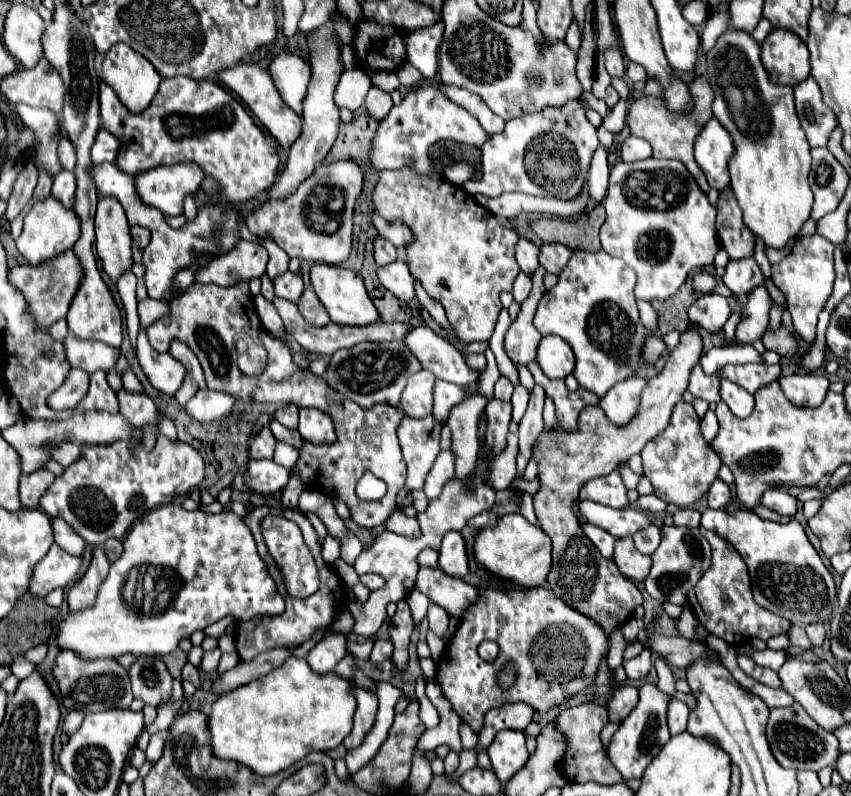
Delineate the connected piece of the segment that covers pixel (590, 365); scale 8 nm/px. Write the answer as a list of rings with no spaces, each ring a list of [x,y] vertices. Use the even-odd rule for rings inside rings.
[[[573,250],[571,260],[559,274],[555,288],[547,290],[535,312],[535,328],[547,336],[561,336],[575,354],[575,370],[579,386],[599,398],[621,380],[635,376],[643,368],[645,326],[635,304],[635,272],[619,258],[607,252]]]

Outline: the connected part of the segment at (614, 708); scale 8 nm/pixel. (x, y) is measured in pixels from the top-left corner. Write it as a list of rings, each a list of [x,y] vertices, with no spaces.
[[[631,684],[617,686],[615,692],[607,698],[607,712],[609,712],[609,722],[621,722],[623,718],[629,716],[629,712],[635,708],[639,700],[639,690]]]

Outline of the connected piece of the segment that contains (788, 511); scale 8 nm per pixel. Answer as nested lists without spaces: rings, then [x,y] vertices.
[[[779,488],[767,490],[763,494],[761,504],[775,510],[775,512],[779,512],[779,514],[783,514],[783,516],[789,516],[789,518],[793,518],[795,512],[797,512],[797,498],[793,498],[791,494],[787,494],[787,492],[779,490]]]

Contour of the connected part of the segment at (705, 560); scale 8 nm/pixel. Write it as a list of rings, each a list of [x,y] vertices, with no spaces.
[[[663,526],[661,528],[661,544],[651,556],[653,566],[645,580],[645,590],[651,598],[659,602],[673,602],[673,604],[685,604],[687,592],[697,584],[699,576],[709,568],[711,564],[711,548],[709,542],[703,538],[699,528],[687,528],[687,526]]]

